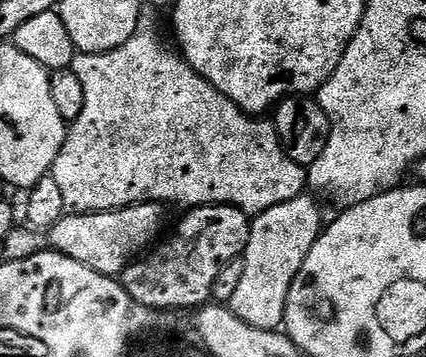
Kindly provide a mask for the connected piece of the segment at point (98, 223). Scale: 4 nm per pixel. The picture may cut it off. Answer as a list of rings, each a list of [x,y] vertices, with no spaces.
[[[132,204],[126,208],[116,208],[113,212],[66,214],[62,220],[55,222],[53,228],[48,229],[48,247],[67,258],[75,258],[75,262],[83,262],[83,266],[99,274],[117,278],[162,235],[161,227],[165,224],[165,212],[166,209],[160,204]]]

